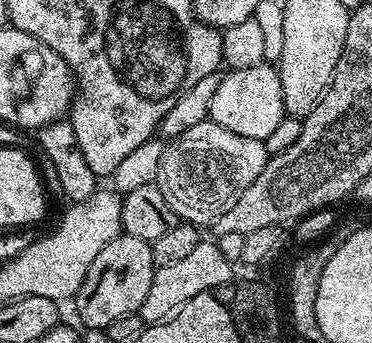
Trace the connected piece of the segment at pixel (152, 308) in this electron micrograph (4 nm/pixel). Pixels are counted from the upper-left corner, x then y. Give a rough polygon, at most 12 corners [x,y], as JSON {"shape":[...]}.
{"shape":[[201,239],[156,269],[139,315],[164,324],[190,298],[232,280],[233,261]]}

